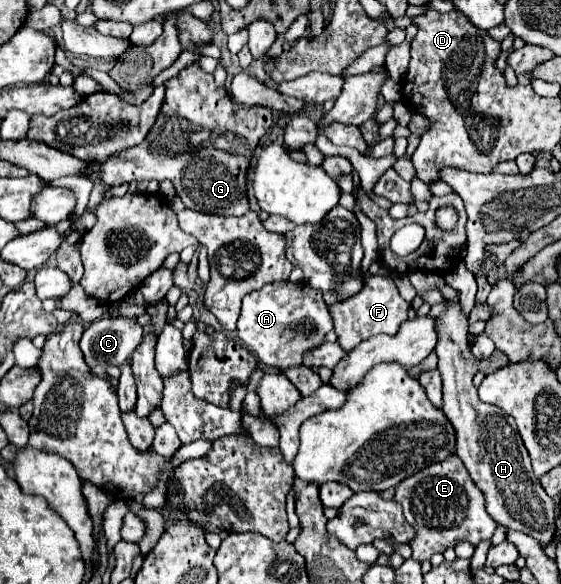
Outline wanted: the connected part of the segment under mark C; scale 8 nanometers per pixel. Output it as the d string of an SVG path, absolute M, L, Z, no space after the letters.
M106 317L94 321L84 331L80 339L80 349L84 353L88 367L96 367L96 365L122 367L128 361L130 351L134 351L134 347L138 347L140 341L142 341L142 325L136 323L136 317Z

